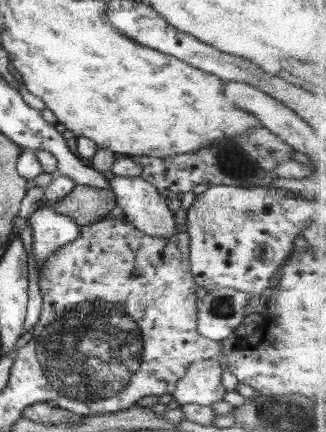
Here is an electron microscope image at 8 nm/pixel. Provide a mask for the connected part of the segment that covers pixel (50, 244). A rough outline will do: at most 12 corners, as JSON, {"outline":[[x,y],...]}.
{"outline":[[48,202],[27,220],[31,254],[41,273],[57,248],[78,239],[80,226]]}

